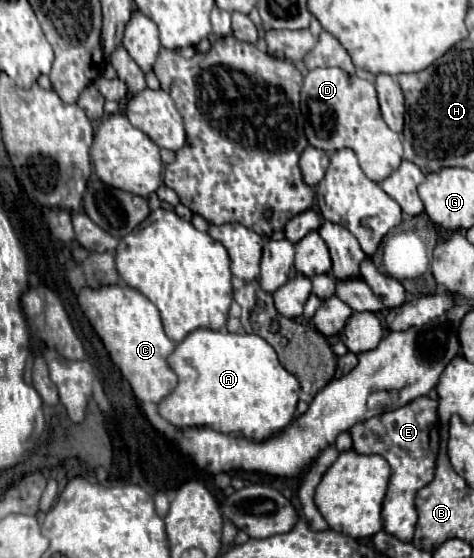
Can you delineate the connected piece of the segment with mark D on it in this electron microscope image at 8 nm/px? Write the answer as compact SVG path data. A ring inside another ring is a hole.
M337 67L313 69L303 81L301 113L305 117L305 137L315 149L323 149L327 153L345 147L353 149L363 173L371 181L385 181L401 165L401 139L381 119L375 85L371 81L351 77Z

